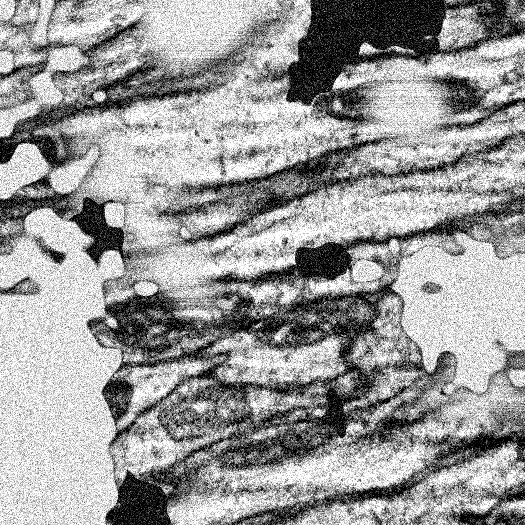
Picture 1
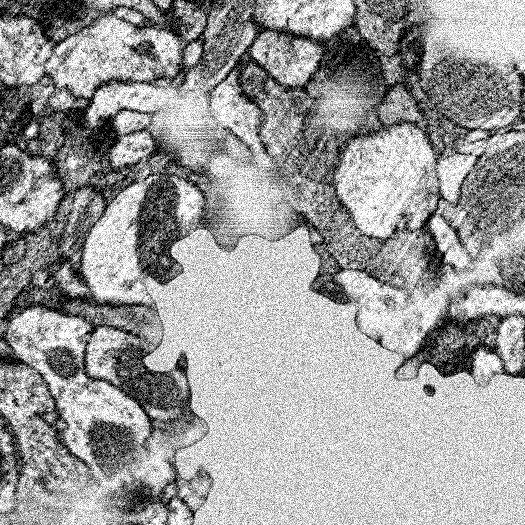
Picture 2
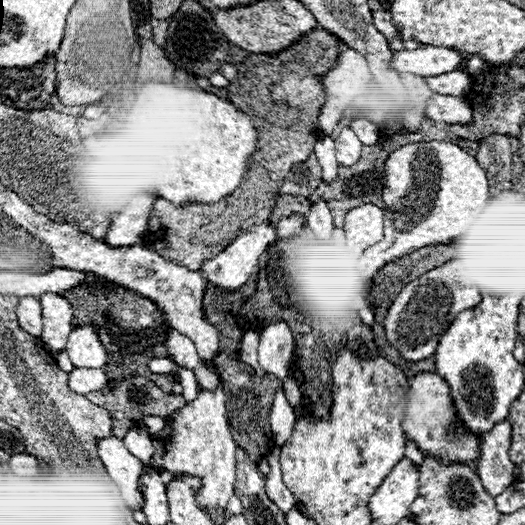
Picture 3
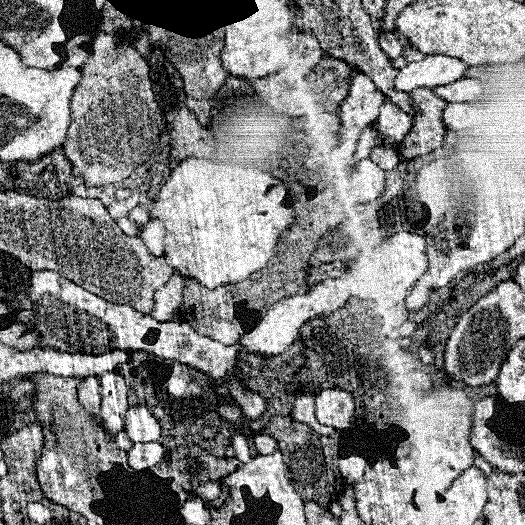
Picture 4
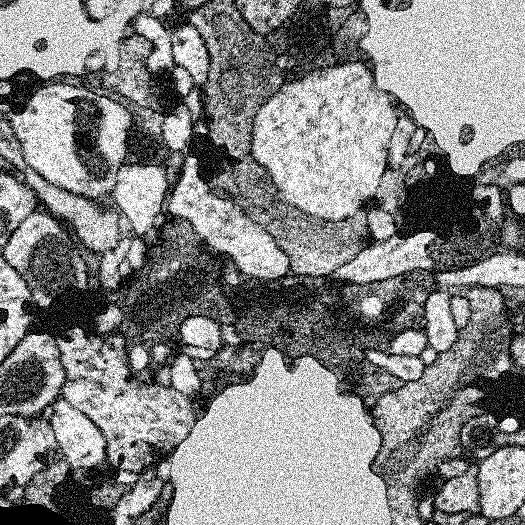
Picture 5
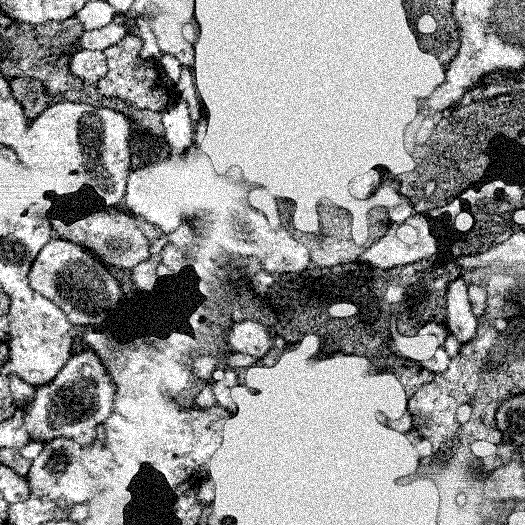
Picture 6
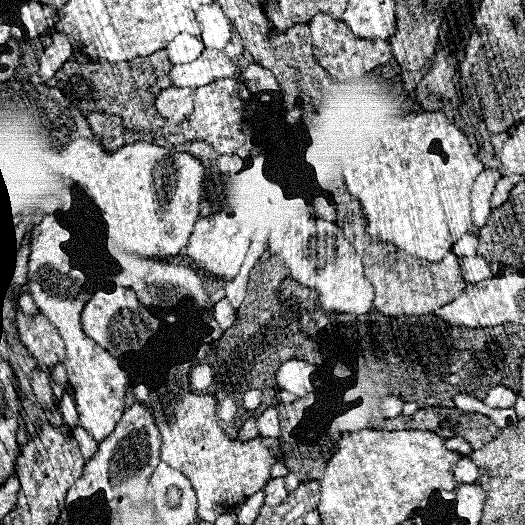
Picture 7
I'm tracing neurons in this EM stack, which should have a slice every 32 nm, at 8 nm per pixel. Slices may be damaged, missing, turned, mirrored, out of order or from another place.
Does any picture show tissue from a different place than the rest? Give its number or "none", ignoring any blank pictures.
1

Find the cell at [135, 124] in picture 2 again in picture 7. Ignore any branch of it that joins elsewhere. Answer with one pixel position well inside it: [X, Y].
[211, 64]

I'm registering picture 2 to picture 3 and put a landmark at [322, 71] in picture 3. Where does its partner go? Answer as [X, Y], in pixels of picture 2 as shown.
[253, 103]

